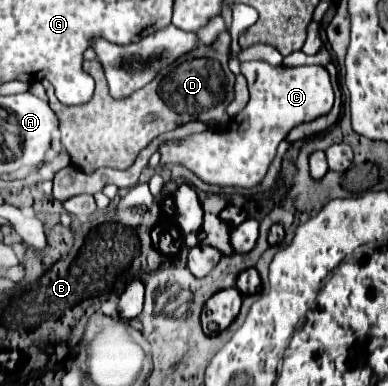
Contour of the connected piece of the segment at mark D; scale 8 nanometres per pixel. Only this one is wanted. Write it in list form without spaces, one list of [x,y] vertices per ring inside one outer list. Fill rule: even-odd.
[[[220,36],[212,44],[212,58],[180,58],[178,66],[170,72],[170,78],[156,78],[148,86],[136,90],[126,98],[112,98],[108,92],[106,76],[102,64],[98,60],[84,62],[84,70],[94,76],[96,92],[92,102],[84,106],[64,106],[54,98],[50,84],[44,80],[44,88],[50,100],[50,108],[56,112],[60,120],[60,136],[66,152],[70,154],[74,166],[86,174],[92,174],[98,168],[116,168],[126,170],[134,164],[138,152],[148,146],[148,142],[164,132],[174,130],[180,124],[186,124],[190,118],[198,118],[210,122],[214,126],[224,126],[230,122],[226,114],[226,106],[234,100],[234,80],[236,76],[228,68],[228,50],[230,38]],[[146,114],[156,114],[158,120],[154,124],[144,124],[142,118]]]

